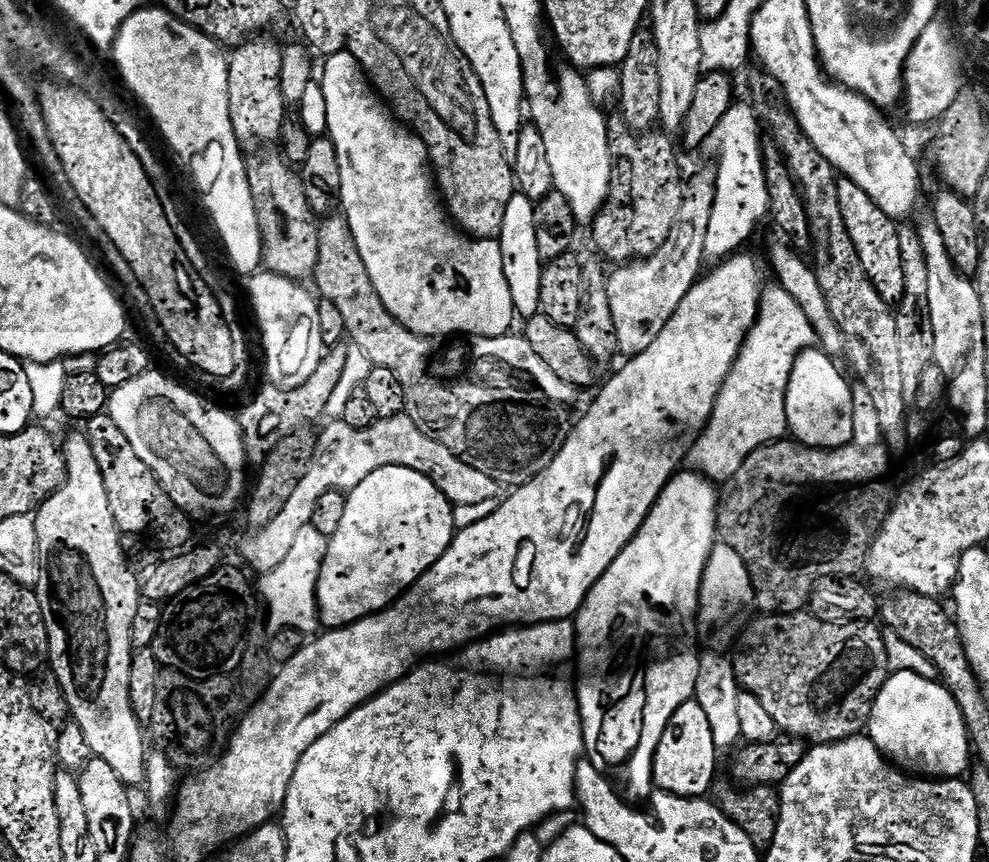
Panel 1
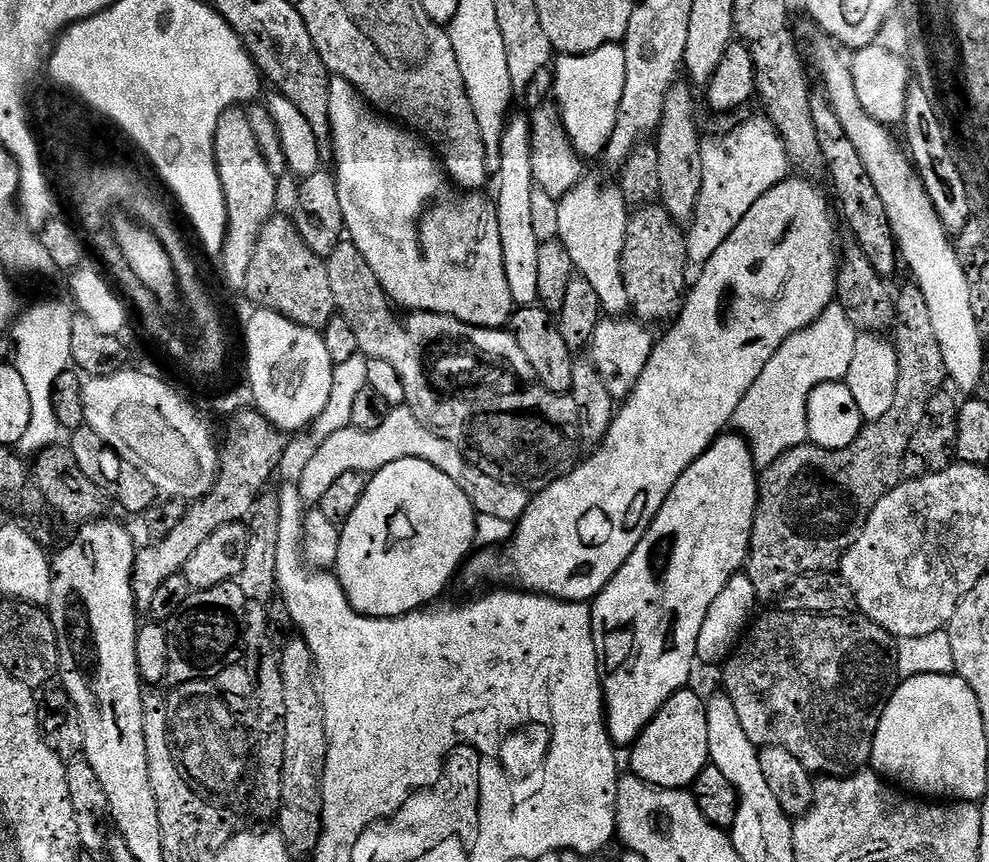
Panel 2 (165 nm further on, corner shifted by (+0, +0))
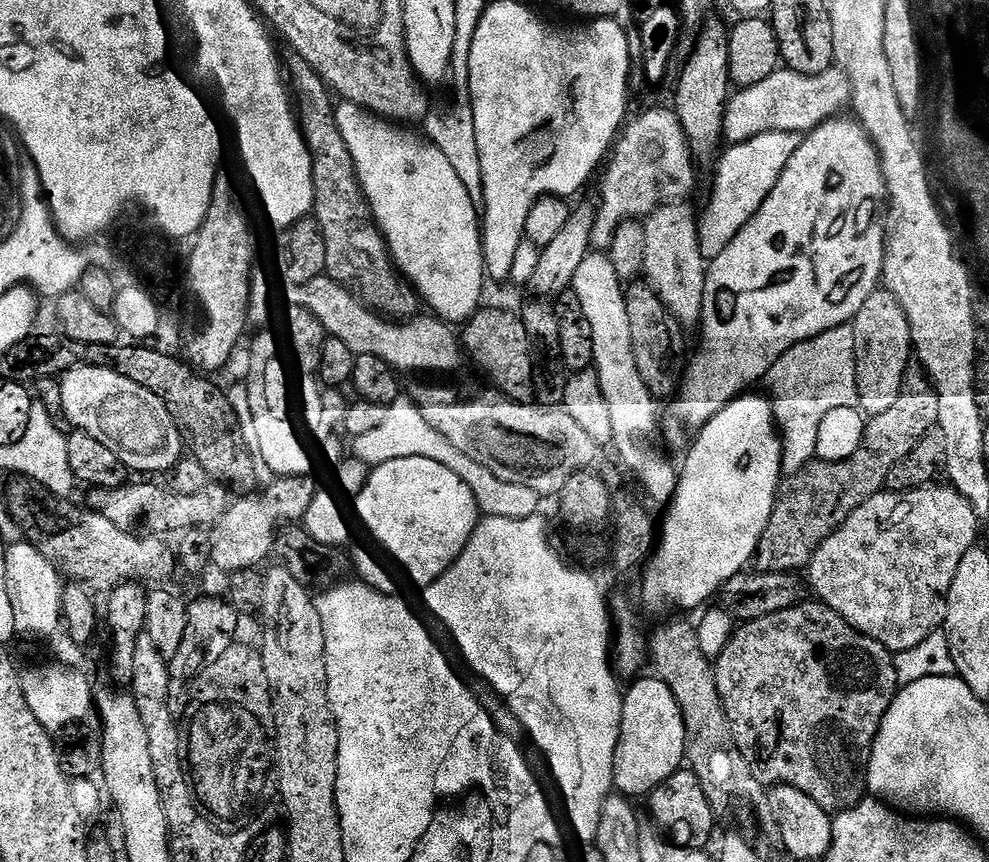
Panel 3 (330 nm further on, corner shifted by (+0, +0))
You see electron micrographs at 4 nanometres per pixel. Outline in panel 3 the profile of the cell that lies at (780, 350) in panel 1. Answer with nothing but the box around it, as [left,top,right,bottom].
[766,324,860,476]

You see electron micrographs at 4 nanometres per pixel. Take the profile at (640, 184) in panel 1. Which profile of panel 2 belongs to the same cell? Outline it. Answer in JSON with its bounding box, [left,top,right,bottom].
[622,202,689,322]

